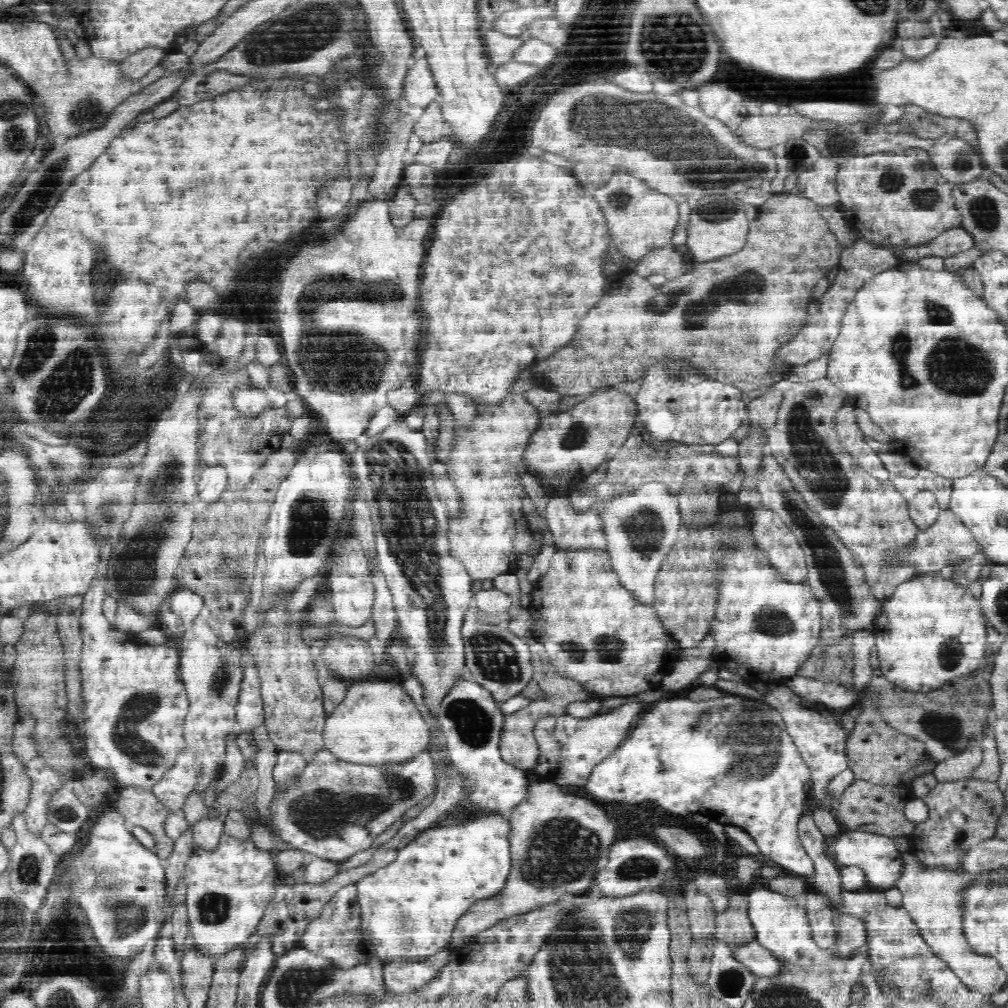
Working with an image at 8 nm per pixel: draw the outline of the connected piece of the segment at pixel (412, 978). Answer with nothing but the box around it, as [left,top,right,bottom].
[383,950,448,992]

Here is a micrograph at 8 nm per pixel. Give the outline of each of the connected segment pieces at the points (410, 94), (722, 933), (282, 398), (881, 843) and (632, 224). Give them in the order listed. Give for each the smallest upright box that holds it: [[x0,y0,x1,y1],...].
[[404,58,438,107],[715,896,757,950],[232,378,290,418],[832,831,908,889],[592,172,679,261]]

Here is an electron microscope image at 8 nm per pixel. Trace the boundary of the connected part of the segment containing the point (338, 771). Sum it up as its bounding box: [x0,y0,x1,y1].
[270,744,436,863]

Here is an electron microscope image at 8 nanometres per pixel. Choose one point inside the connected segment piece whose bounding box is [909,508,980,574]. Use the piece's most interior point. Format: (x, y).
(947, 537)

